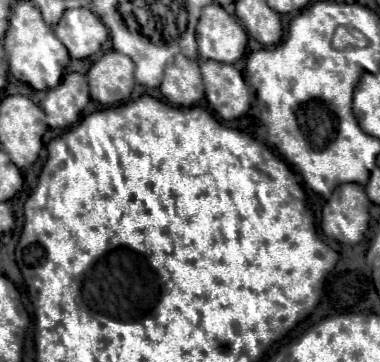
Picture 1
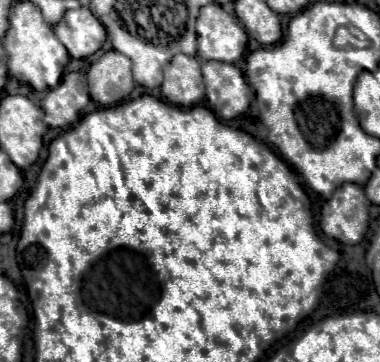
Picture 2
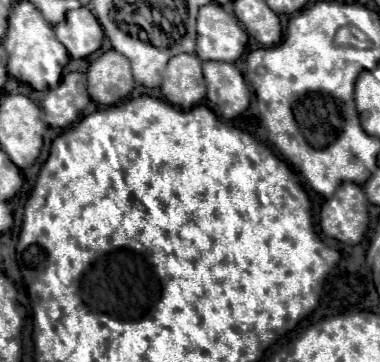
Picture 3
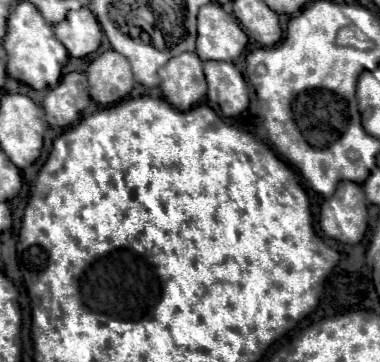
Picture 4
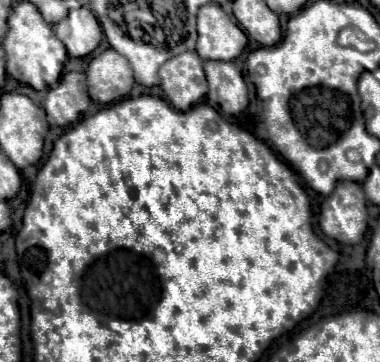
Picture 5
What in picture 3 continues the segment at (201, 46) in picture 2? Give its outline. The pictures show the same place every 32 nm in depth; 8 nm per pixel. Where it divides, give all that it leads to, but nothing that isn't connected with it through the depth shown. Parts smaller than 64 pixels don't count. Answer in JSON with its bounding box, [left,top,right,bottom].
[198,2,248,62]

